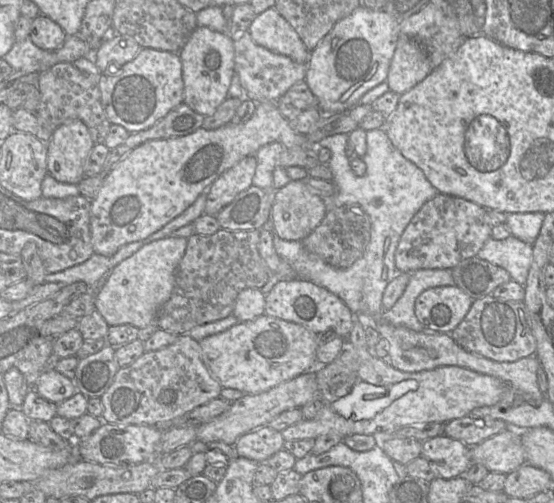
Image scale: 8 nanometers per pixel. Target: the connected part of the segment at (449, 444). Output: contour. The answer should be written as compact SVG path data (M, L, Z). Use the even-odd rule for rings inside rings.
M444 435L423 441L420 457L429 462L435 478L464 476L472 464L470 447Z

